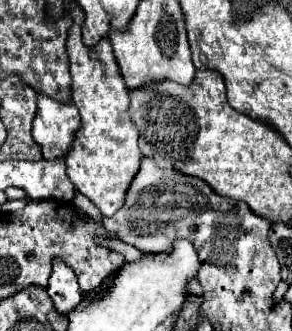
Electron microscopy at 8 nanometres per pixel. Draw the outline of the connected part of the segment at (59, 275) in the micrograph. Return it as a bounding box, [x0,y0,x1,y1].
[48,259,82,315]

